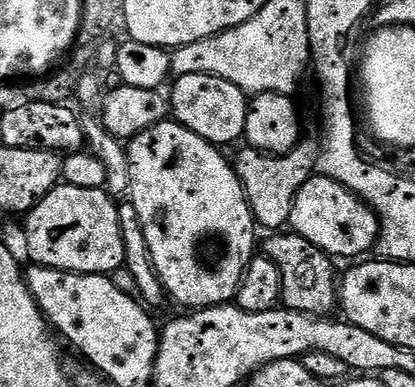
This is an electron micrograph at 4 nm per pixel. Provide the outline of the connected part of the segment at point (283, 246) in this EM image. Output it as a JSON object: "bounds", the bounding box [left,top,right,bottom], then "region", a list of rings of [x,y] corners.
{"bounds":[266,234,338,314],"region":[[[276,234],[266,254],[278,266],[282,277],[282,300],[287,307],[305,314],[328,314],[338,304],[338,272],[332,269],[333,257],[327,256],[310,241],[295,234]]]}

